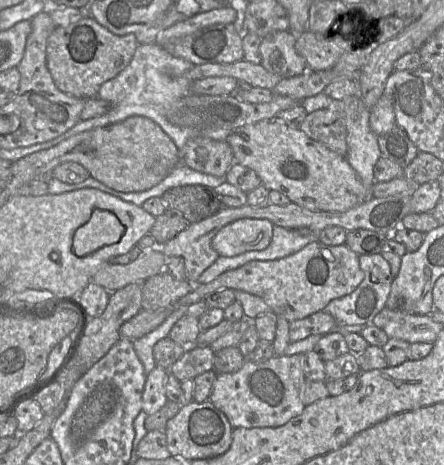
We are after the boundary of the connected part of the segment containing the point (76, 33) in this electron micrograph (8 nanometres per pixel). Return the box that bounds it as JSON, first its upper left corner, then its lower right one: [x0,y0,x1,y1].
[46,17,138,99]

